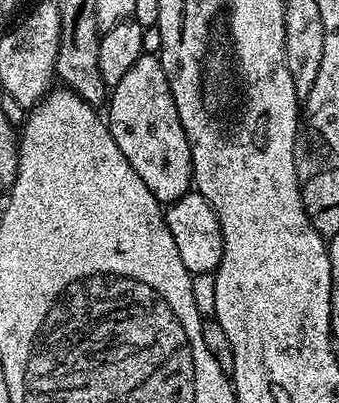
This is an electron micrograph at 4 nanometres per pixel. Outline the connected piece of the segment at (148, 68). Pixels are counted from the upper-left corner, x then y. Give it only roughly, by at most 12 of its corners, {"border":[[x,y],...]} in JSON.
{"border":[[161,57],[109,91],[116,148],[163,204],[191,193],[190,141]]}

